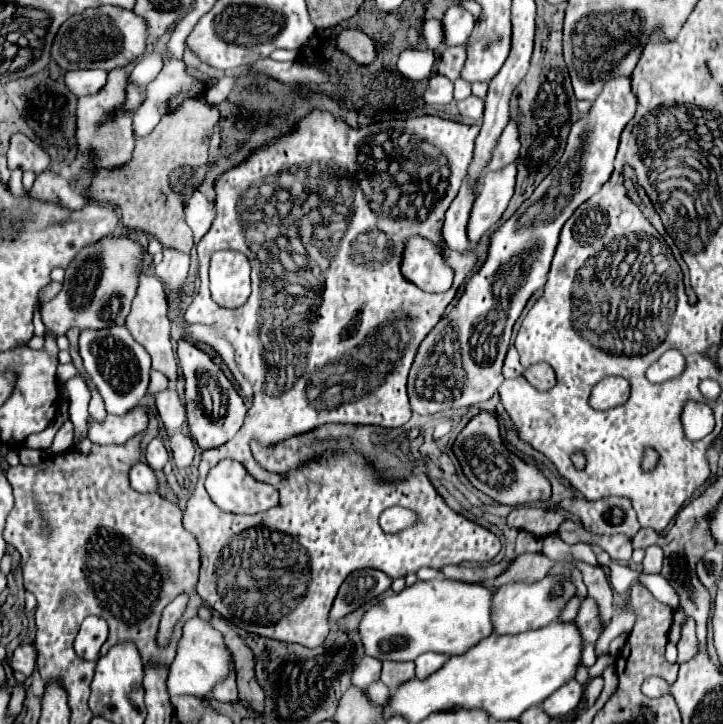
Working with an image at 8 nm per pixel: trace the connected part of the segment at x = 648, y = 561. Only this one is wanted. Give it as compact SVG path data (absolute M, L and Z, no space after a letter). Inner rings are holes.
M660 546L646 548L646 558L642 562L642 572L644 574L656 574L656 572L660 572L662 560L664 560L664 552L662 552Z

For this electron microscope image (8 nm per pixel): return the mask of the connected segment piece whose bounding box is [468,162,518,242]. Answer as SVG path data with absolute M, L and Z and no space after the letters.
M516 162L504 166L498 172L486 172L480 196L472 208L468 222L468 236L472 242L478 242L498 220L502 218L516 186Z

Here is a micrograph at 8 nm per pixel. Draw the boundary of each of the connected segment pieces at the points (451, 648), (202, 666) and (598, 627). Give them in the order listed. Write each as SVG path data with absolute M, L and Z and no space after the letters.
M436 578L404 588L398 594L382 598L360 622L360 636L368 656L378 660L416 660L424 652L460 654L488 638L494 632L492 622L494 592L482 584L468 584L450 578Z
M192 618L184 624L182 640L178 642L178 654L172 662L172 670L168 676L168 694L192 694L192 696L204 696L212 698L212 688L218 682L224 682L230 674L236 674L234 658L228 646L224 644L224 638L218 630L212 628L212 624L202 622L200 618Z
M590 596L582 602L580 612L576 616L576 624L580 624L584 632L584 642L596 646L600 634L604 632L604 622L600 620L600 610L598 610L596 600L592 600Z

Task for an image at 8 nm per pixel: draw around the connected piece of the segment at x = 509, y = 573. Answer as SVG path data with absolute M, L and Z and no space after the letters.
M526 552L518 556L514 562L510 562L508 568L492 582L492 586L498 588L500 584L508 584L512 580L540 580L550 572L552 566L554 566L554 560L548 558L546 554Z

